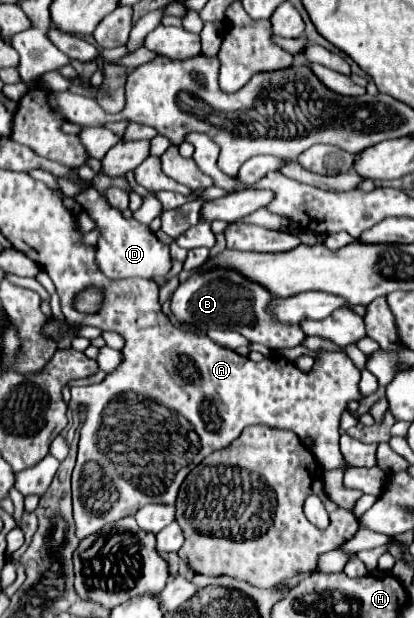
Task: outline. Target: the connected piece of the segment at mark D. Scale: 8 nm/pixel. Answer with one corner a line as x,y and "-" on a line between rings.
87,188
75,196
75,202
85,208
85,212
95,222
95,228
99,228
95,260
99,270
107,278
155,278
165,276
171,270
169,246
159,242
159,238
149,230
149,226
137,224
135,218
123,218
123,214
113,208
101,192
97,192
95,188

